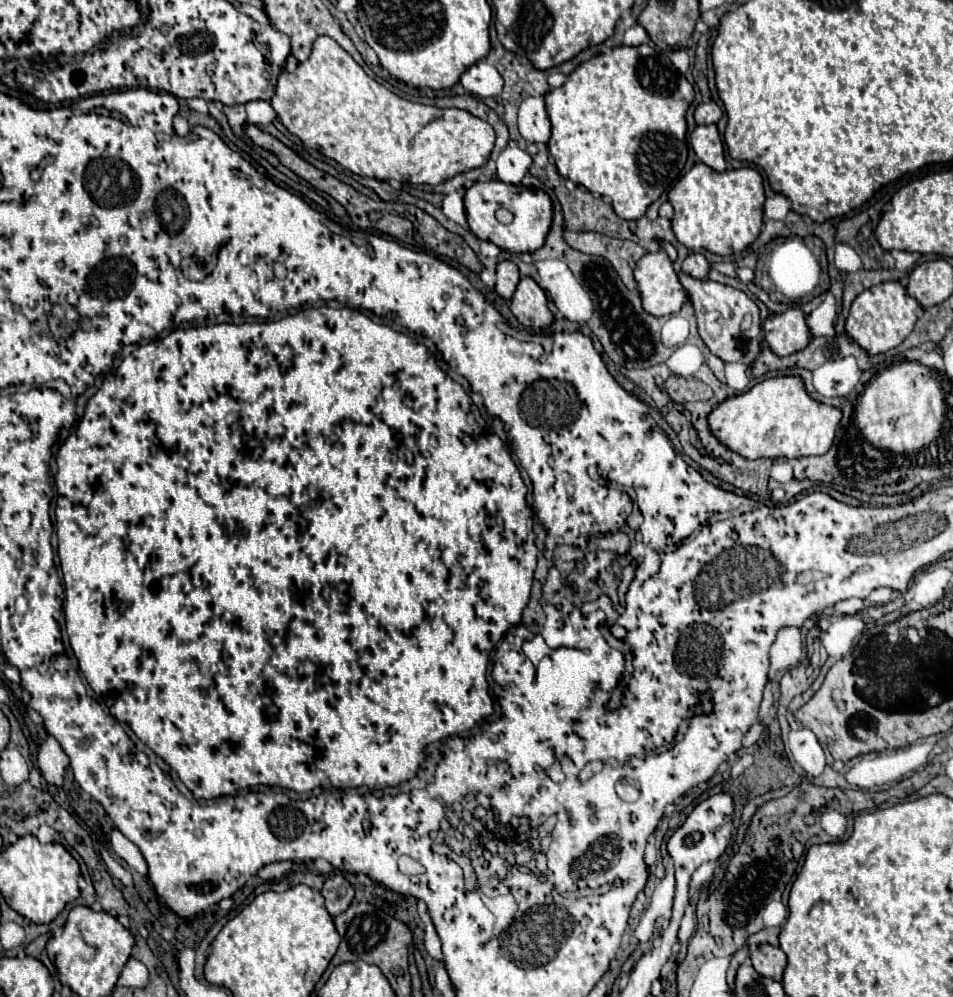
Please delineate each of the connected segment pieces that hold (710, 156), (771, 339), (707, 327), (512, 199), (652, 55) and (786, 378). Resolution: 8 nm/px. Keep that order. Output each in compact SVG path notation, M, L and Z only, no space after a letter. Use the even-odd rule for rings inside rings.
M715 125L695 127L691 133L691 145L695 155L715 171L725 171L725 153L719 131Z
M787 309L785 313L771 315L769 319L765 319L763 335L769 349L777 357L801 351L811 339L805 323L805 313L801 309Z
M683 271L679 273L679 281L689 293L689 299L695 307L699 335L705 341L705 345L711 349L711 353L723 359L725 363L751 365L759 355L759 343L761 343L759 307L743 291L737 291L729 285L721 285L709 279L695 279L691 275L685 275ZM747 315L751 317L751 327L743 327L743 333L741 333L741 321Z
M499 179L477 181L465 191L463 203L465 203L465 211L467 211L469 229L479 239L491 241L499 249L505 249L509 253L531 253L545 243L553 213L551 213L551 199L541 189L529 189L525 185L507 185L507 183L501 183ZM499 207L505 207L513 213L511 225L501 225L495 219L495 211Z
M637 45L637 47L615 47L611 53L607 55L599 55L599 57L593 57L585 63L581 63L569 77L567 81L557 87L557 89L551 89L547 95L545 95L545 105L547 105L547 113L549 113L549 119L551 119L551 139L547 143L549 147L549 153L551 157L555 159L555 165L559 169L559 173L565 177L565 179L571 179L583 187L587 187L591 193L599 193L599 195L605 195L605 197L611 197L611 205L615 209L615 213L621 217L621 219L627 219L627 221L635 221L635 219L641 219L647 211L647 207L657 201L661 197L663 191L671 189L671 185L679 179L683 167L685 167L685 161L687 161L687 141L685 141L685 131L687 131L687 123L685 123L685 111L687 107L691 105L695 97L695 91L693 91L693 85L673 67L673 63L669 61L669 57L665 53L659 53L653 45Z
M779 375L753 385L749 391L727 397L709 415L707 423L713 435L745 459L801 459L825 455L831 449L843 411L809 397L803 379L797 375Z

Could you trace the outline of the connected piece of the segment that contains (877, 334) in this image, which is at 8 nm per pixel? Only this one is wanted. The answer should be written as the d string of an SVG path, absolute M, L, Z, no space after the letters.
M897 281L879 283L857 295L857 299L849 309L845 331L869 357L875 357L901 345L903 339L913 331L919 313L921 313L921 305L905 293L905 287L901 283Z

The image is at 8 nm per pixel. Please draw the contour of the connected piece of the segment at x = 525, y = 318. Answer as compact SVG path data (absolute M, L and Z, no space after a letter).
M523 277L519 281L509 309L521 325L531 329L545 329L553 321L551 311L547 309L545 291L531 277Z

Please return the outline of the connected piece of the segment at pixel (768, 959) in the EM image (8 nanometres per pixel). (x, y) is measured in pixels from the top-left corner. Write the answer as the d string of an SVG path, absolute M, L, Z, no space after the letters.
M759 945L753 953L751 953L751 963L753 969L763 975L763 977L771 977L775 981L781 981L785 965L787 965L787 957L779 947L773 945Z

